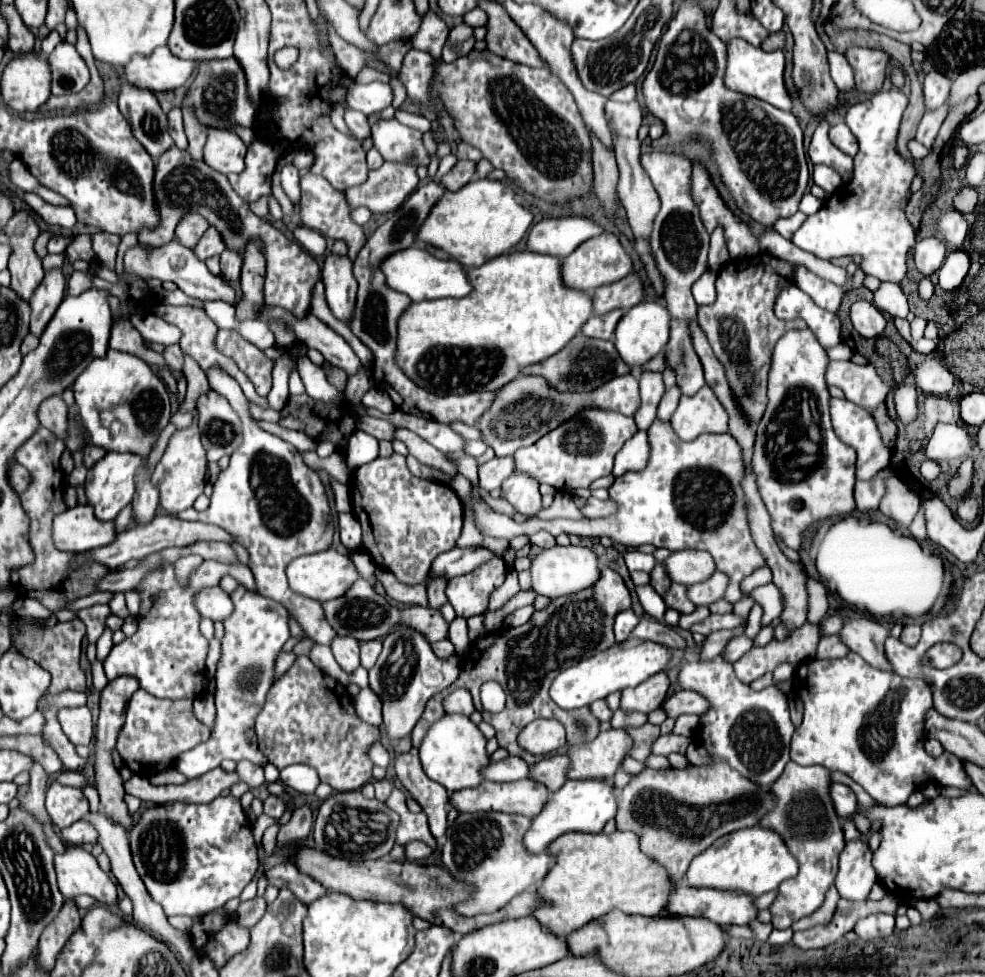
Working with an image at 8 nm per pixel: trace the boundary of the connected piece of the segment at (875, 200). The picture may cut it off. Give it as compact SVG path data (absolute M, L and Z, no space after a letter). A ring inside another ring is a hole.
M854 105L846 113L846 125L856 135L860 149L854 157L854 179L844 185L838 193L832 193L828 201L816 215L810 215L806 223L792 235L792 243L808 253L814 253L820 259L860 255L862 271L874 275L882 281L900 283L906 277L906 253L914 245L914 227L906 219L906 197L910 195L912 179L916 177L916 165L896 151L896 137L900 125L900 109L862 109ZM836 197L842 201L836 203Z

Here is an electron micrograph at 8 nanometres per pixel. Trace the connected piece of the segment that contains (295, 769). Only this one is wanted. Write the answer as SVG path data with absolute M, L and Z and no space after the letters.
M290 765L282 769L280 781L298 793L314 793L320 783L317 771L307 765Z

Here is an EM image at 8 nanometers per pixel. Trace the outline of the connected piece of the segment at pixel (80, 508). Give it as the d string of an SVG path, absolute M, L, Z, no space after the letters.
M76 505L72 509L66 509L62 515L58 515L54 519L54 545L62 551L82 553L82 551L98 549L98 547L104 547L106 543L112 543L116 539L116 535L118 533L116 533L114 521L102 523L100 519L96 519L94 509L90 505Z

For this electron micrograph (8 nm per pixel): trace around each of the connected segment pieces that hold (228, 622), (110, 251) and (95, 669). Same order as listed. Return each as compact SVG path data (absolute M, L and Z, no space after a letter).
M238 585L230 599L234 603L234 611L224 619L224 637L222 637L222 655L216 665L216 725L212 731L212 739L206 743L182 753L176 759L176 769L188 779L200 777L206 771L220 767L224 759L242 761L248 759L256 765L266 765L266 757L258 749L254 719L262 711L266 703L266 695L270 685L274 683L274 663L284 643L290 639L288 619L290 613L280 603L266 599L246 587Z
M104 231L94 233L94 253L96 253L98 263L104 265L104 267L114 269L118 245L120 245L120 235L104 233Z
M98 659L92 663L92 681L94 681L96 689L102 689L108 683L108 679L104 675L104 669L102 669L102 661L98 661Z

